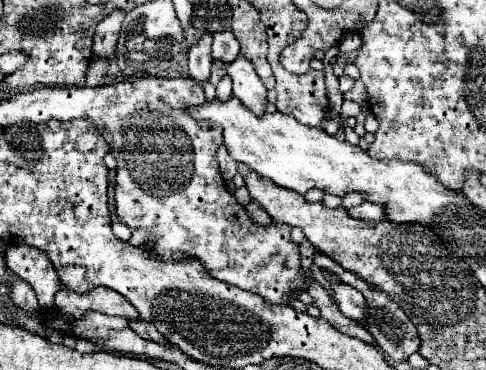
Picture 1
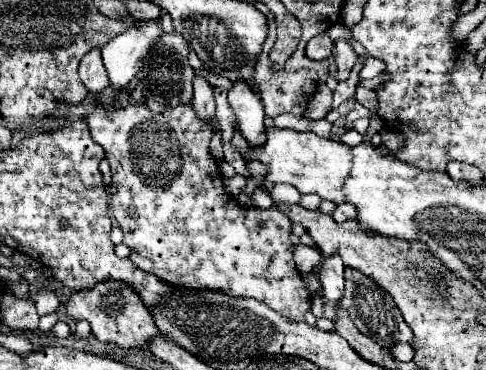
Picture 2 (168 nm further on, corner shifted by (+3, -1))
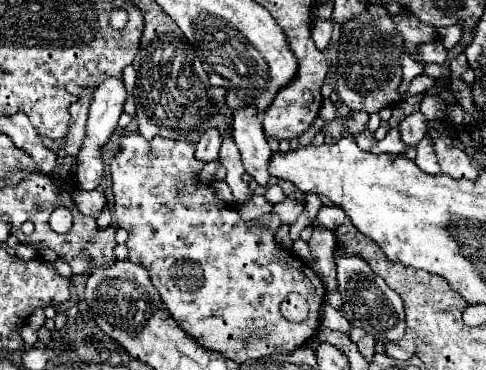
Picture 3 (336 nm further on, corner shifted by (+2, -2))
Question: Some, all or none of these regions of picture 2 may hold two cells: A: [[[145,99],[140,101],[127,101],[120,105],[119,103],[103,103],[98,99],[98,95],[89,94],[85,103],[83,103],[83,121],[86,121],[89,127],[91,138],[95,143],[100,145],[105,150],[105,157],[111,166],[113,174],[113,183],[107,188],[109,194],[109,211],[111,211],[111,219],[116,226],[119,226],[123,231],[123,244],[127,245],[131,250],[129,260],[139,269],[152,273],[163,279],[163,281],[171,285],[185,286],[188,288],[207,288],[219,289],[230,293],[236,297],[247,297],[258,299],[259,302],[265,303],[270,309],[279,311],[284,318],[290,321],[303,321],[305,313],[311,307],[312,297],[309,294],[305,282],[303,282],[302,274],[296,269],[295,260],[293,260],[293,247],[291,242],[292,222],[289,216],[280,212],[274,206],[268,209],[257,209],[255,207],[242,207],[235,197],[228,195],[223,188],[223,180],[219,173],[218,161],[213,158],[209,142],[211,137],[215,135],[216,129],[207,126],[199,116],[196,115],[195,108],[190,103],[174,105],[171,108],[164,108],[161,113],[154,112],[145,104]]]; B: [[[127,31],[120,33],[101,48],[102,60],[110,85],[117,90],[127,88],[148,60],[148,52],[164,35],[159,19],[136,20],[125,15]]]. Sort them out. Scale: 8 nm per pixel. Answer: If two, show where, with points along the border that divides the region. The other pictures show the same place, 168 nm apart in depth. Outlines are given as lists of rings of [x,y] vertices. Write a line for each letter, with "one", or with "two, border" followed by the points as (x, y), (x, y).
A: one
B: one

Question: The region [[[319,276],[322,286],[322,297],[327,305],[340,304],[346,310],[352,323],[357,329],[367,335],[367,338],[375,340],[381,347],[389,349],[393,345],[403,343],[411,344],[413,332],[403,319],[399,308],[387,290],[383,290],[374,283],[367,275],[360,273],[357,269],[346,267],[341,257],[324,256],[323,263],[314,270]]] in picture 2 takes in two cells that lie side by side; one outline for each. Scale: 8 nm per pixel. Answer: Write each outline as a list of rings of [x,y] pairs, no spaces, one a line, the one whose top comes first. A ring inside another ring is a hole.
[[[324,256],[323,263],[314,270],[322,286],[322,297],[327,305],[340,304],[345,292],[345,264],[341,257]]]
[[[345,267],[344,270],[345,292],[340,306],[346,310],[352,323],[357,329],[367,335],[367,338],[375,340],[381,347],[389,349],[393,345],[403,343],[411,344],[413,332],[403,319],[399,308],[387,290],[383,290],[377,283],[374,283],[367,275],[360,273],[352,267]]]

